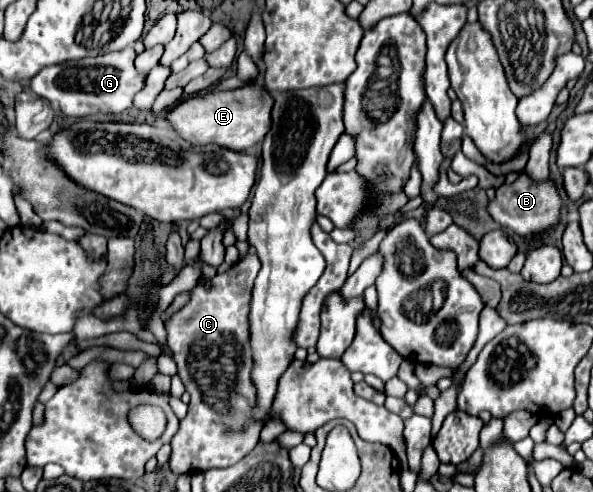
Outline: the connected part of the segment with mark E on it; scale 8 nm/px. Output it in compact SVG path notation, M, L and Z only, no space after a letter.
M260 82L246 84L236 90L210 90L200 92L178 104L172 112L166 114L166 120L174 130L188 140L190 144L220 144L222 148L232 148L244 152L260 144L272 126L272 96Z

